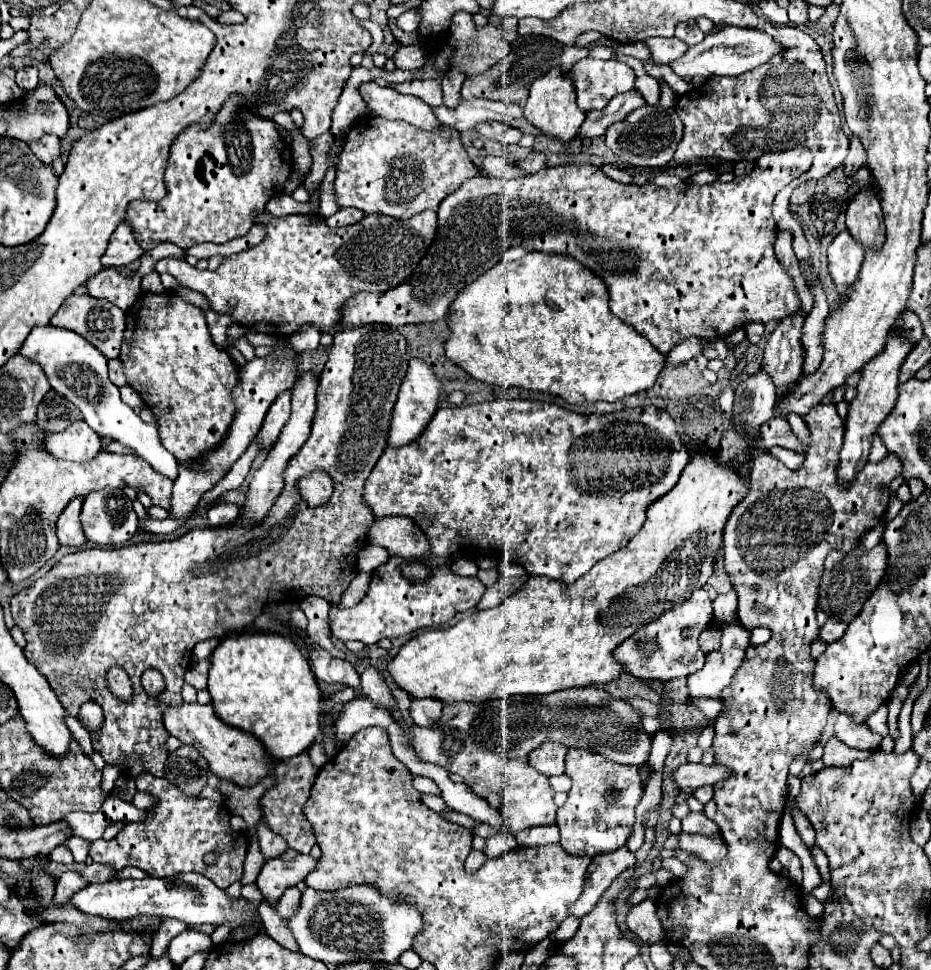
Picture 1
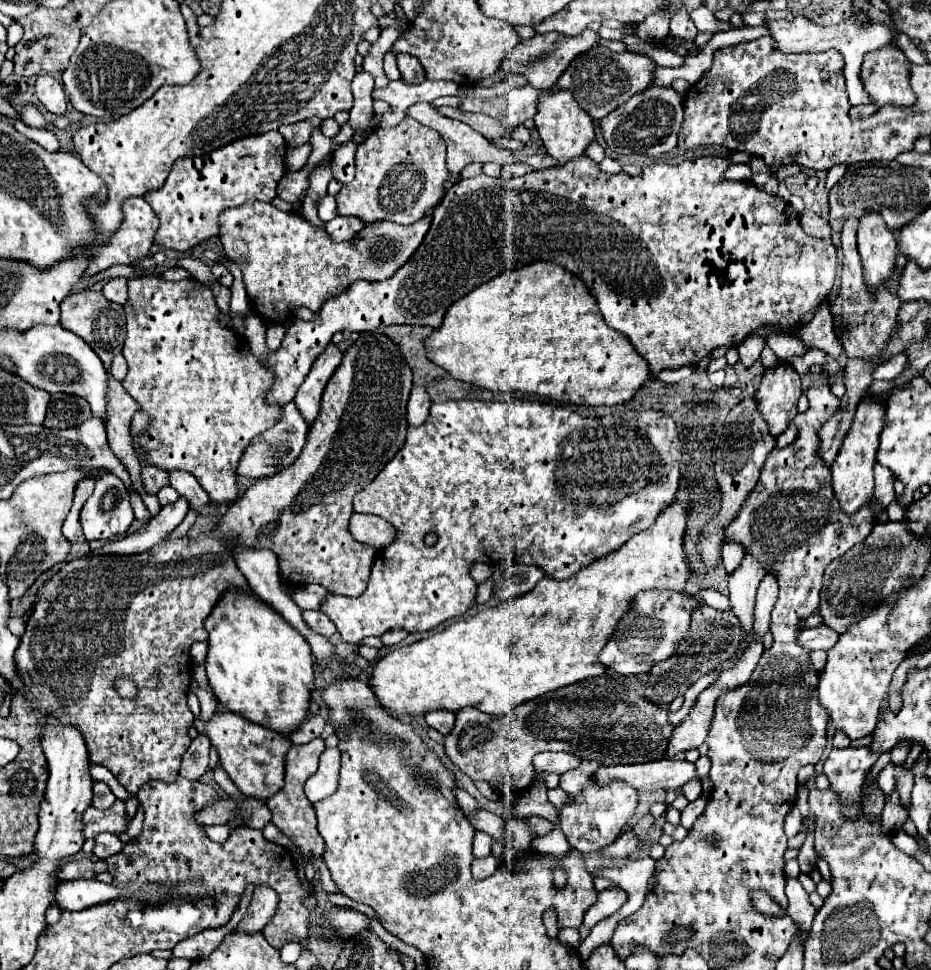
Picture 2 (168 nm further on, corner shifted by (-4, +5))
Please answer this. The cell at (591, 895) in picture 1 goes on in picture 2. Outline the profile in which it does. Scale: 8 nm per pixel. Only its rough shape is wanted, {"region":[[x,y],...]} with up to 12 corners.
{"region":[[628,829],[606,847],[612,859],[626,859],[638,847],[638,835]]}

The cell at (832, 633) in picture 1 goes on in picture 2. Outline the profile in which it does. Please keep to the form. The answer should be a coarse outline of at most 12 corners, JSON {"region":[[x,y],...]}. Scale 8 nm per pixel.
{"region":[[826,625],[798,633],[798,645],[806,651],[828,651],[838,633]]}

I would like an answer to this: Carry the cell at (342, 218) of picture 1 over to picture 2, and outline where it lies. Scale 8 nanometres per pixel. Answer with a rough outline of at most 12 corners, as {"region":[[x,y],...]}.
{"region":[[334,217],[326,223],[332,241],[348,241],[364,223],[354,217]]}

